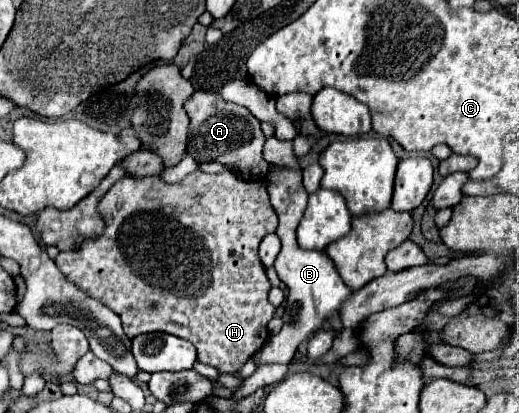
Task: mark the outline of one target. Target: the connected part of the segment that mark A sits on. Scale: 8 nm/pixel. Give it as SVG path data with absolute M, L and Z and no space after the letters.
M196 90L190 100L186 100L186 112L190 118L190 146L188 154L196 162L222 162L232 170L238 170L250 178L264 178L270 170L270 164L262 158L264 134L260 130L260 122L246 110L244 106L222 102L218 92Z

